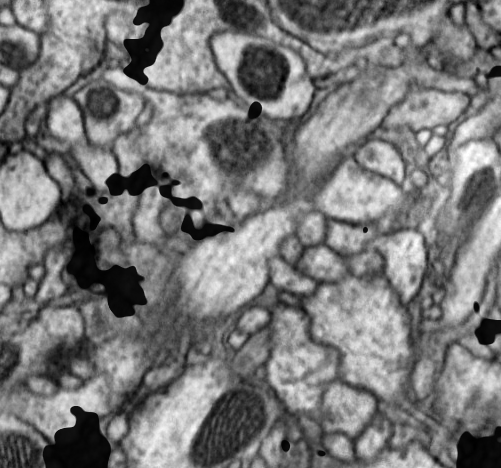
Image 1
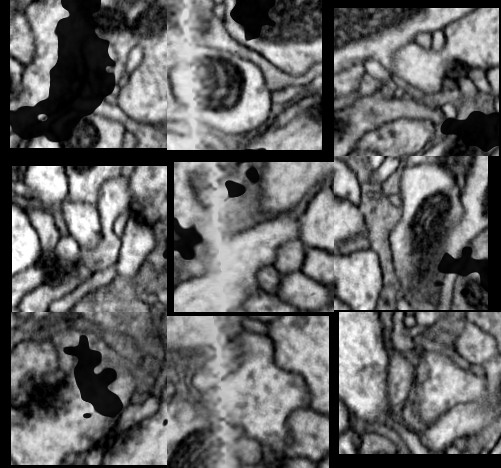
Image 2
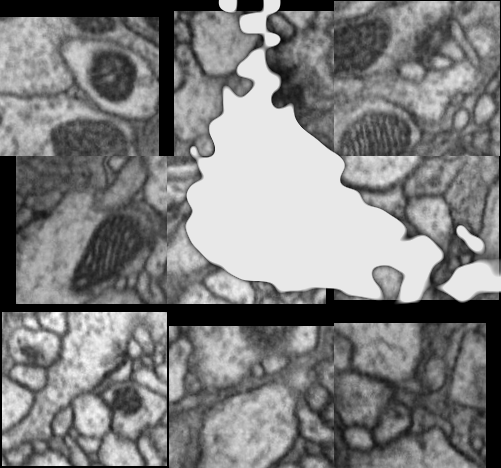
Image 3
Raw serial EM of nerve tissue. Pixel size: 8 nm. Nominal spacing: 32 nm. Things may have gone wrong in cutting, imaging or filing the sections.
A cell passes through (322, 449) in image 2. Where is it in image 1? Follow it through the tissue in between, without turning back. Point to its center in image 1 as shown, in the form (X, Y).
(348, 410)

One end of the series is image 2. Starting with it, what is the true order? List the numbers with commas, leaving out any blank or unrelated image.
2, 1, 3

